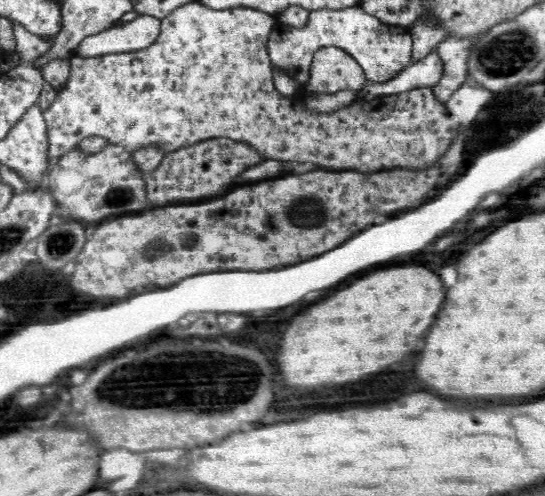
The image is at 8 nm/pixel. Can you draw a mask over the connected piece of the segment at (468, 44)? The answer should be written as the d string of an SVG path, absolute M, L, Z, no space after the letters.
M446 36L443 42L437 44L435 51L444 61L445 72L438 84L433 85L431 89L439 102L446 103L451 94L468 81L466 62L477 42L479 36L473 38Z

